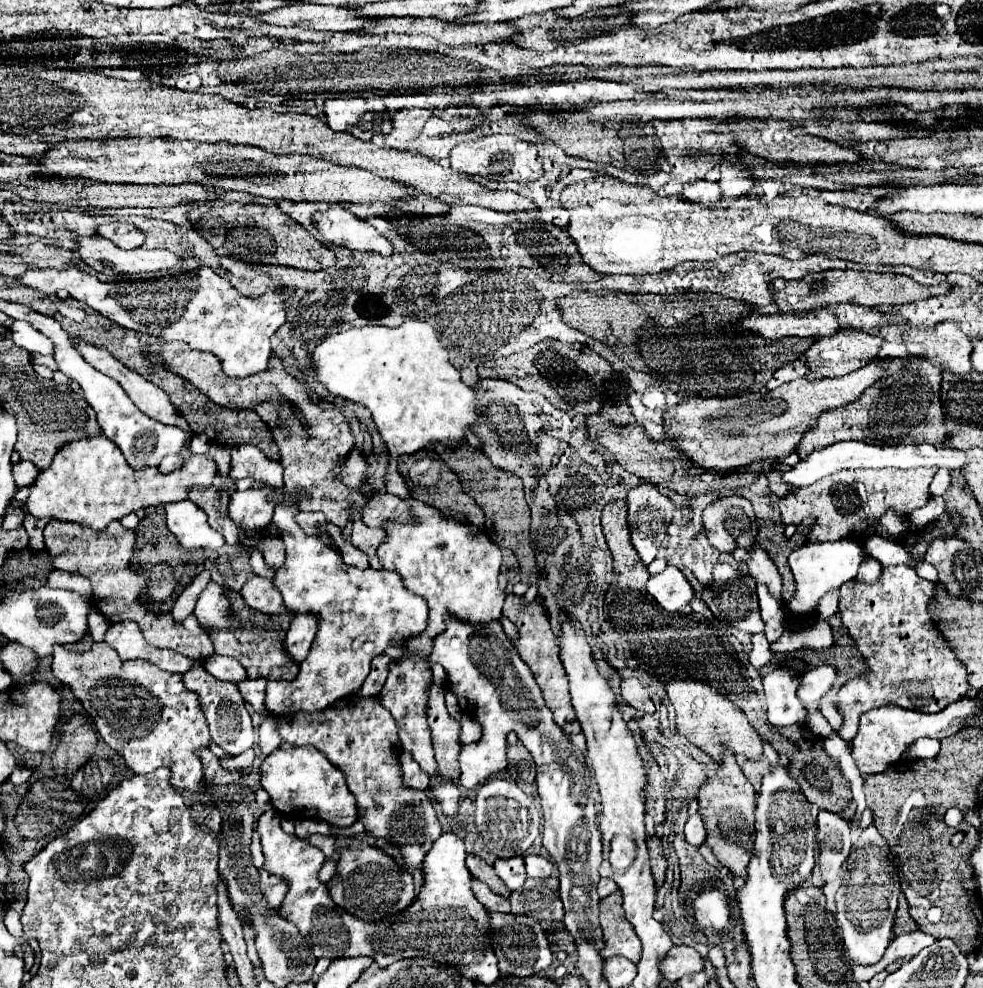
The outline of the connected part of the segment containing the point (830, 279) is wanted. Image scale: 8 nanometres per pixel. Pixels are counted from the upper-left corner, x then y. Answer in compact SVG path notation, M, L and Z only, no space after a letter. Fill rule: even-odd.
M826 270L814 276L804 276L798 280L774 280L774 302L780 306L780 312L808 312L832 304L860 304L860 306L900 306L906 302L924 300L930 296L940 296L952 290L952 284L942 282L938 286L924 286L912 278L900 274L876 274L876 272L858 272L858 270Z

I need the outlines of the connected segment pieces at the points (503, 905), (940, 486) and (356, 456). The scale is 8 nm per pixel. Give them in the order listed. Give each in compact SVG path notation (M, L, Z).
M472 880L472 892L478 898L478 902L482 902L486 906L486 910L490 910L490 912L506 912L506 914L510 912L508 898L504 898L500 894L494 894L484 882Z
M938 470L932 484L930 484L930 492L934 496L942 496L950 486L950 472L948 470Z
M354 448L344 462L334 466L334 474L350 488L358 488L366 476L366 460L358 448Z

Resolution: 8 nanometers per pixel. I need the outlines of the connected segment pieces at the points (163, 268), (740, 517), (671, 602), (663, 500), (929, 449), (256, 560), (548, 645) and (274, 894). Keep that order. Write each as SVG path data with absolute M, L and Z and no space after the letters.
M92 236L92 238L80 238L78 240L78 250L80 250L80 258L94 268L100 274L106 274L108 278L162 278L162 276L170 276L176 274L176 266L182 262L182 258L178 258L176 254L168 252L168 250L148 250L144 246L134 248L134 250L120 250L116 248L112 242L108 242L102 236Z
M728 496L712 502L704 510L702 522L710 544L728 554L736 548L752 548L758 534L754 508L742 496Z
M668 566L664 572L648 580L648 594L654 596L664 610L678 612L690 604L694 588L676 566Z
M640 484L628 492L628 526L630 526L630 536L636 552L644 560L644 564L650 564L658 550L662 540L666 538L666 530L672 522L672 516L676 512L676 504L664 496L656 484Z
M838 442L832 444L824 450L814 450L810 456L806 456L804 460L800 460L792 470L788 470L782 480L790 486L808 486L814 484L816 480L846 470L846 468L918 468L918 466L934 466L934 468L948 468L948 470L962 470L964 468L964 452L956 450L956 448L936 448L936 446L928 446L928 444L908 444L908 446L872 446L872 444L864 444L864 442Z
M254 548L252 554L250 554L250 566L252 566L252 570L254 570L258 576L264 576L264 578L272 578L272 576L274 576L274 570L272 570L272 568L268 570L268 566L264 564L262 554L260 554L258 548Z
M506 594L506 600L504 600L504 610L502 610L502 616L508 618L516 630L518 630L518 638L512 640L514 648L518 650L520 658L530 666L534 678L536 678L536 684L540 686L542 690L542 696L544 696L544 702L546 706L552 710L554 714L554 720L558 722L558 726L562 728L562 732L566 736L570 734L580 734L580 722L574 714L574 708L570 704L570 692L568 692L568 676L566 676L566 670L558 658L558 644L556 644L556 636L552 632L552 626L550 626L550 620L548 620L548 612L546 608L534 600L530 604L522 604L522 596L516 596L516 594Z
M264 868L260 870L260 892L266 896L268 904L272 908L278 908L288 894L288 882L284 878L276 878L274 874L268 874Z

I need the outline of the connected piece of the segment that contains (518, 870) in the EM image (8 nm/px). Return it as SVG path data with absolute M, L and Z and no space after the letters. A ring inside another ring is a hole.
M498 858L494 862L496 874L504 880L504 884L514 892L526 882L526 870L524 870L524 858Z

